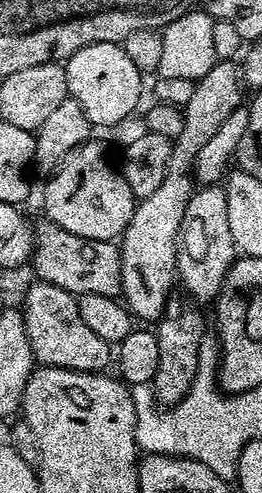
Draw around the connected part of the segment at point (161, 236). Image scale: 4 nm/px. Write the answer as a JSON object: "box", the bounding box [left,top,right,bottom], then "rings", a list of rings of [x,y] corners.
{"box":[119,60,243,322],"rings":[[[218,60],[213,65],[213,69],[205,75],[202,80],[196,81],[194,93],[191,100],[187,102],[181,113],[183,120],[183,130],[173,141],[171,150],[171,162],[167,162],[167,178],[152,194],[140,197],[136,201],[131,222],[127,222],[125,231],[119,240],[121,249],[121,295],[126,308],[138,321],[156,322],[161,319],[163,310],[167,306],[169,297],[174,291],[173,282],[177,273],[177,250],[178,250],[178,233],[183,224],[184,210],[187,209],[188,200],[193,196],[195,191],[195,180],[193,163],[197,161],[199,150],[203,150],[206,142],[211,142],[212,136],[219,131],[219,126],[231,118],[231,114],[239,107],[242,107],[241,88],[243,89],[242,69],[234,61]]]}

